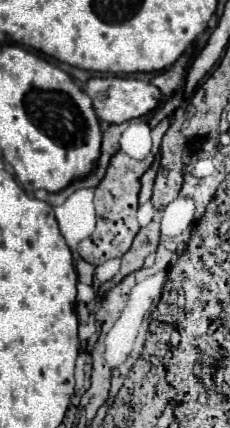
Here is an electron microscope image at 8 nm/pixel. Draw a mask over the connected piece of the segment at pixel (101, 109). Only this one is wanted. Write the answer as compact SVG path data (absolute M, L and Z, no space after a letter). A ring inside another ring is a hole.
M130 75L92 77L82 86L82 90L92 98L96 116L108 124L122 124L126 120L140 118L160 104L160 100L156 100L156 96L160 96L160 90L154 84Z

